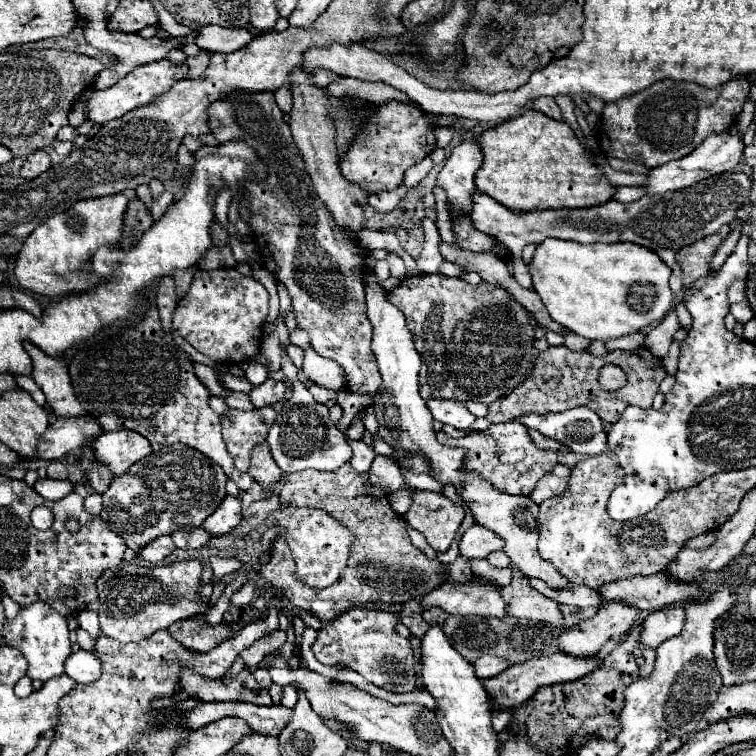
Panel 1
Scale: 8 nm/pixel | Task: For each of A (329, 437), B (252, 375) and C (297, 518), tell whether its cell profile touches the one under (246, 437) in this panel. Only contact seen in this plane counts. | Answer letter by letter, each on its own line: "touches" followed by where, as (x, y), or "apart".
A: touches (272, 422)
B: apart
C: apart

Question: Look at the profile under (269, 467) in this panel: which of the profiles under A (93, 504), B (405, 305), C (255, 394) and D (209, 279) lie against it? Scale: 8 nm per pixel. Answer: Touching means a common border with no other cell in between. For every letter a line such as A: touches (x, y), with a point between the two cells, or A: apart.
A: apart
B: apart
C: apart
D: apart

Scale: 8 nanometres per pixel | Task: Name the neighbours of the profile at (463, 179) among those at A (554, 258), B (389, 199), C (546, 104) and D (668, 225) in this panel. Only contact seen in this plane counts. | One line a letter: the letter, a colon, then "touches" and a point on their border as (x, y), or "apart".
A: apart
B: apart
C: apart
D: touches (472, 203)

